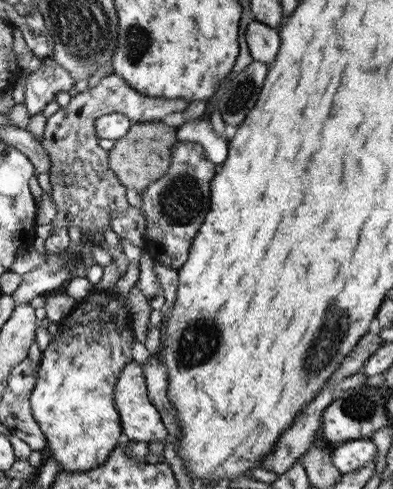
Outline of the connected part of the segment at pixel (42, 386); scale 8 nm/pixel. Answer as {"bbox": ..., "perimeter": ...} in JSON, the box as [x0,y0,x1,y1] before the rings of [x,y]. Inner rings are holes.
{"bbox":[30,287,133,472],"perimeter":[[[96,287],[83,300],[76,303],[69,315],[66,315],[60,322],[58,322],[58,335],[51,337],[50,344],[46,350],[41,352],[41,360],[37,366],[37,381],[33,388],[33,393],[30,395],[31,413],[38,426],[47,438],[50,444],[49,456],[54,457],[59,463],[62,471],[66,472],[86,472],[90,469],[101,467],[106,463],[113,448],[120,444],[120,438],[124,435],[124,427],[121,422],[121,416],[118,412],[115,395],[118,377],[122,369],[132,363],[133,360],[133,330],[131,327],[131,312],[129,311],[129,302],[111,291],[103,291]]]}

